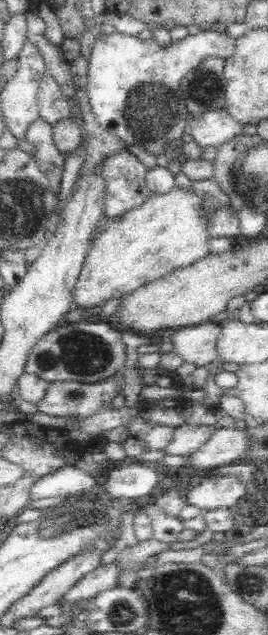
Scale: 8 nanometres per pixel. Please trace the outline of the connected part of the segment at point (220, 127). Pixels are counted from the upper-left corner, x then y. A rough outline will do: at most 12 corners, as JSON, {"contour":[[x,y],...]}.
{"contour":[[224,109],[195,116],[186,129],[205,150],[241,134]]}

